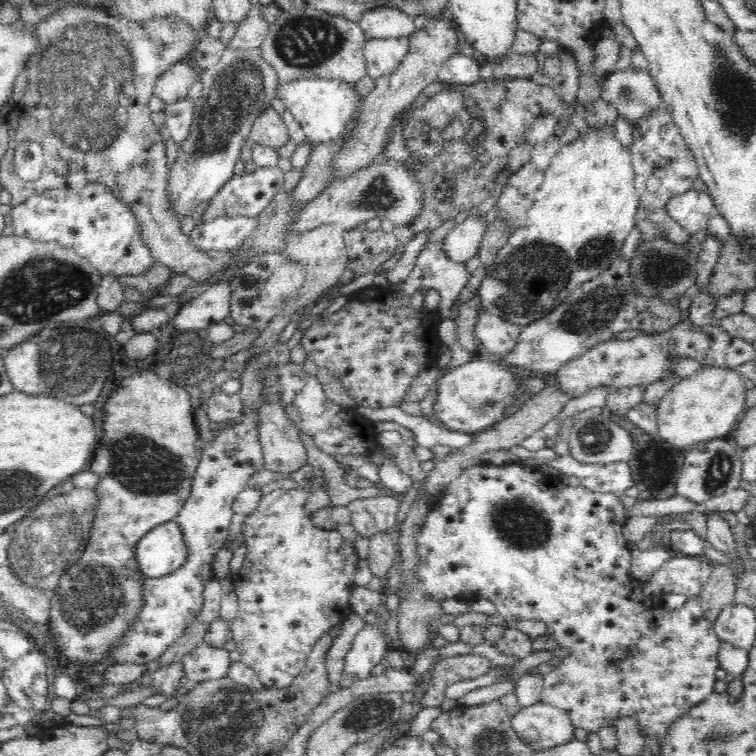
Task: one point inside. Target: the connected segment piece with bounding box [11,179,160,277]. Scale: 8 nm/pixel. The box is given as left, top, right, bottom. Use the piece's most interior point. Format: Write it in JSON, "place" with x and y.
{"place":[103,229]}

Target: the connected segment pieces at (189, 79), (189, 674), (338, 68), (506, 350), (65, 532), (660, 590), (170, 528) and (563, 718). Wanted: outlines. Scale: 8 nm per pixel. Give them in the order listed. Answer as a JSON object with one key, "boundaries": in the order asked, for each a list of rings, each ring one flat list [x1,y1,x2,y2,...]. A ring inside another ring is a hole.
{"boundaries":[[[178,62,158,77,153,94,169,105,190,96,189,90,197,77,194,69,187,63]],[[201,643,192,652,189,652,184,664,186,677,194,682,218,680,228,676,233,663,228,657,229,651,223,648,212,648]],[[304,8,290,12,276,11,272,18,270,32,261,47,266,61,276,67,281,86,309,78,340,78,357,82,366,75,366,57,363,50,367,39,357,21]],[[482,311,475,326,475,335,481,343,481,352,504,357,510,355,521,342,521,329]],[[74,486,64,494,54,492,37,507,30,509,18,522,3,530,12,536,8,553,16,573,28,584,44,589,54,588,59,575,74,564,86,548,100,500,96,488]],[[681,555,668,560,652,578,644,583,646,593,659,599,663,593,677,592,696,597,708,584,712,567,694,556]],[[176,519,153,528,140,542,136,559,146,578,161,577,188,564,192,549]],[[542,702,521,708,514,716,512,726,533,751,552,749,575,739,576,727,568,715]]]}

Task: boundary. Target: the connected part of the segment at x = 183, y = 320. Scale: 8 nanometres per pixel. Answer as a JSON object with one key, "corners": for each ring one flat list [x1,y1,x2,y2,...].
{"corners":[[231,279,210,283,202,293,184,302,174,315,172,323,178,329,196,329,201,332,222,322,229,316,231,305]]}

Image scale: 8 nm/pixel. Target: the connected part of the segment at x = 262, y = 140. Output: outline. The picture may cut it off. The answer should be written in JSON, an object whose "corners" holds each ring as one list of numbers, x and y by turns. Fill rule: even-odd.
{"corners":[[272,107,266,109,260,117,256,118,250,137,261,146,268,146,274,149,285,146,290,138,288,126]]}

